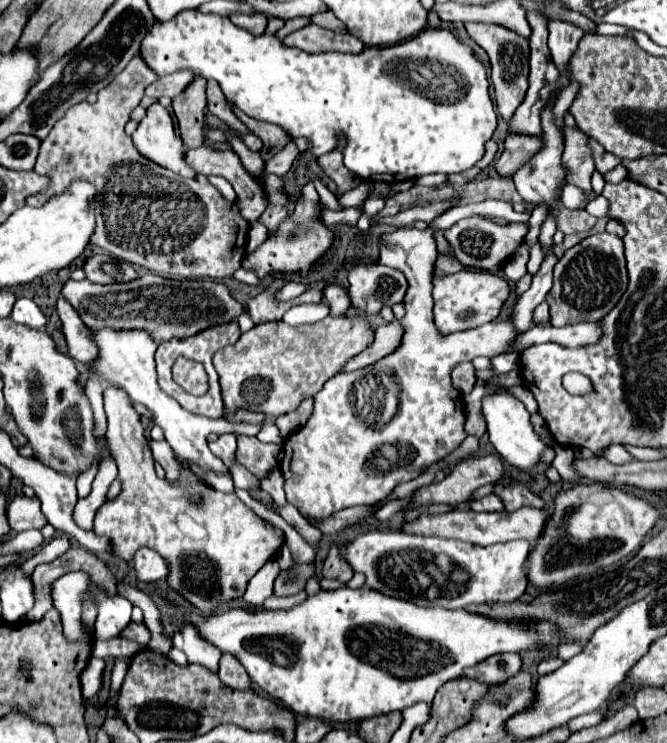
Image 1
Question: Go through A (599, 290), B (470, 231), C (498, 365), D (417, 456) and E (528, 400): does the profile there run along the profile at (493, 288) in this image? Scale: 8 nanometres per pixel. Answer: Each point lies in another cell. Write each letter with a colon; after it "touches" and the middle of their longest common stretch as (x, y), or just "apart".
A: apart
B: touches (480, 270)
C: apart
D: touches (435, 324)
E: apart

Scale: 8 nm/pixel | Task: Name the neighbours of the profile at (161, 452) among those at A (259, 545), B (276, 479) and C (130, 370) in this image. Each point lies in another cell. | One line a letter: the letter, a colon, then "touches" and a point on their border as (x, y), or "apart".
A: touches (175, 481)
B: apart
C: touches (170, 446)

